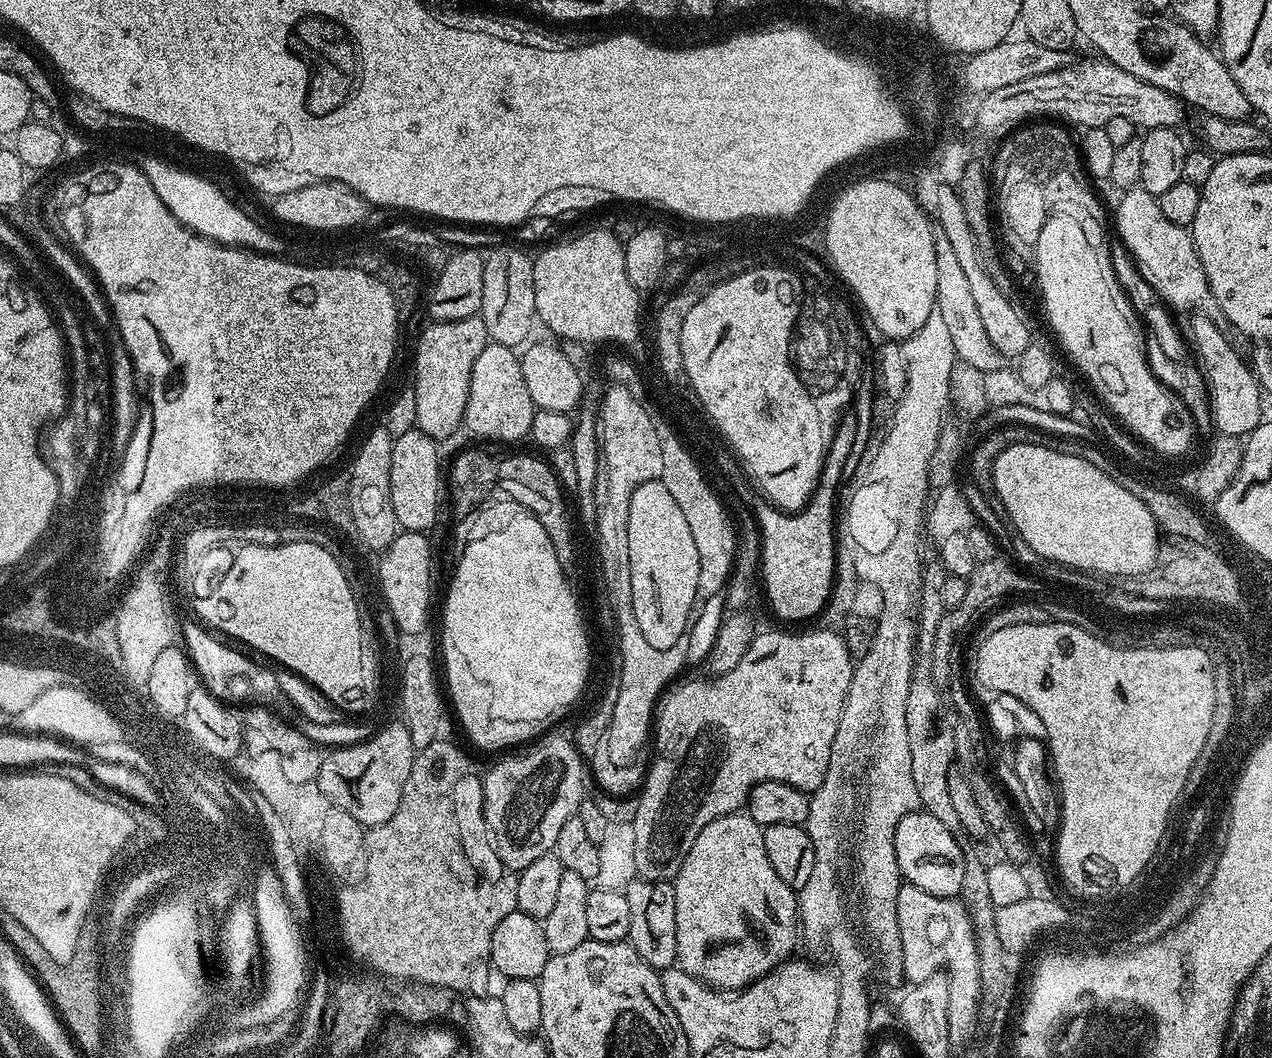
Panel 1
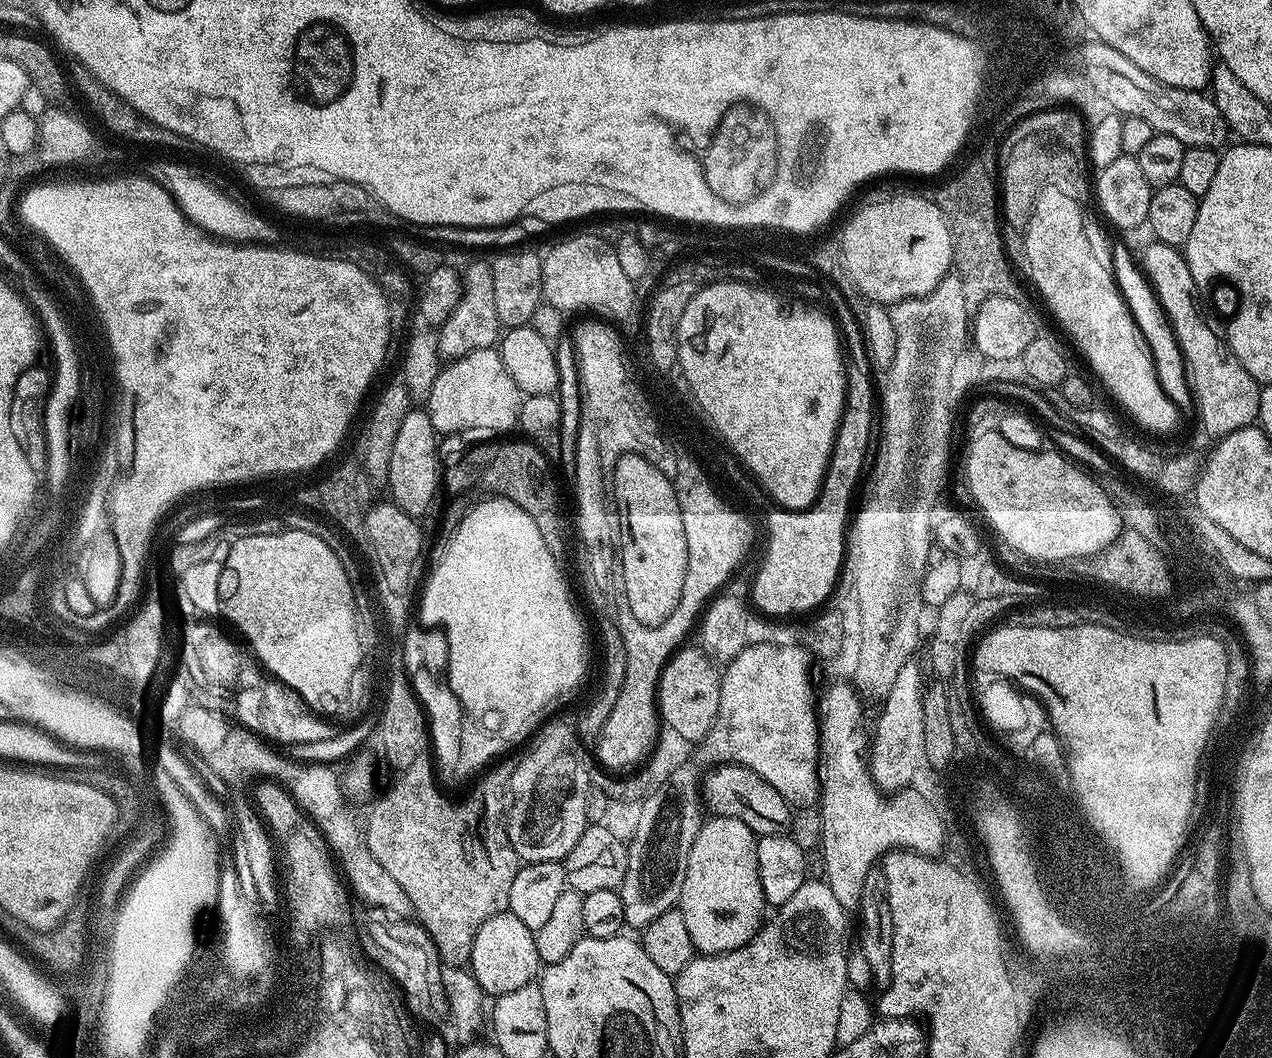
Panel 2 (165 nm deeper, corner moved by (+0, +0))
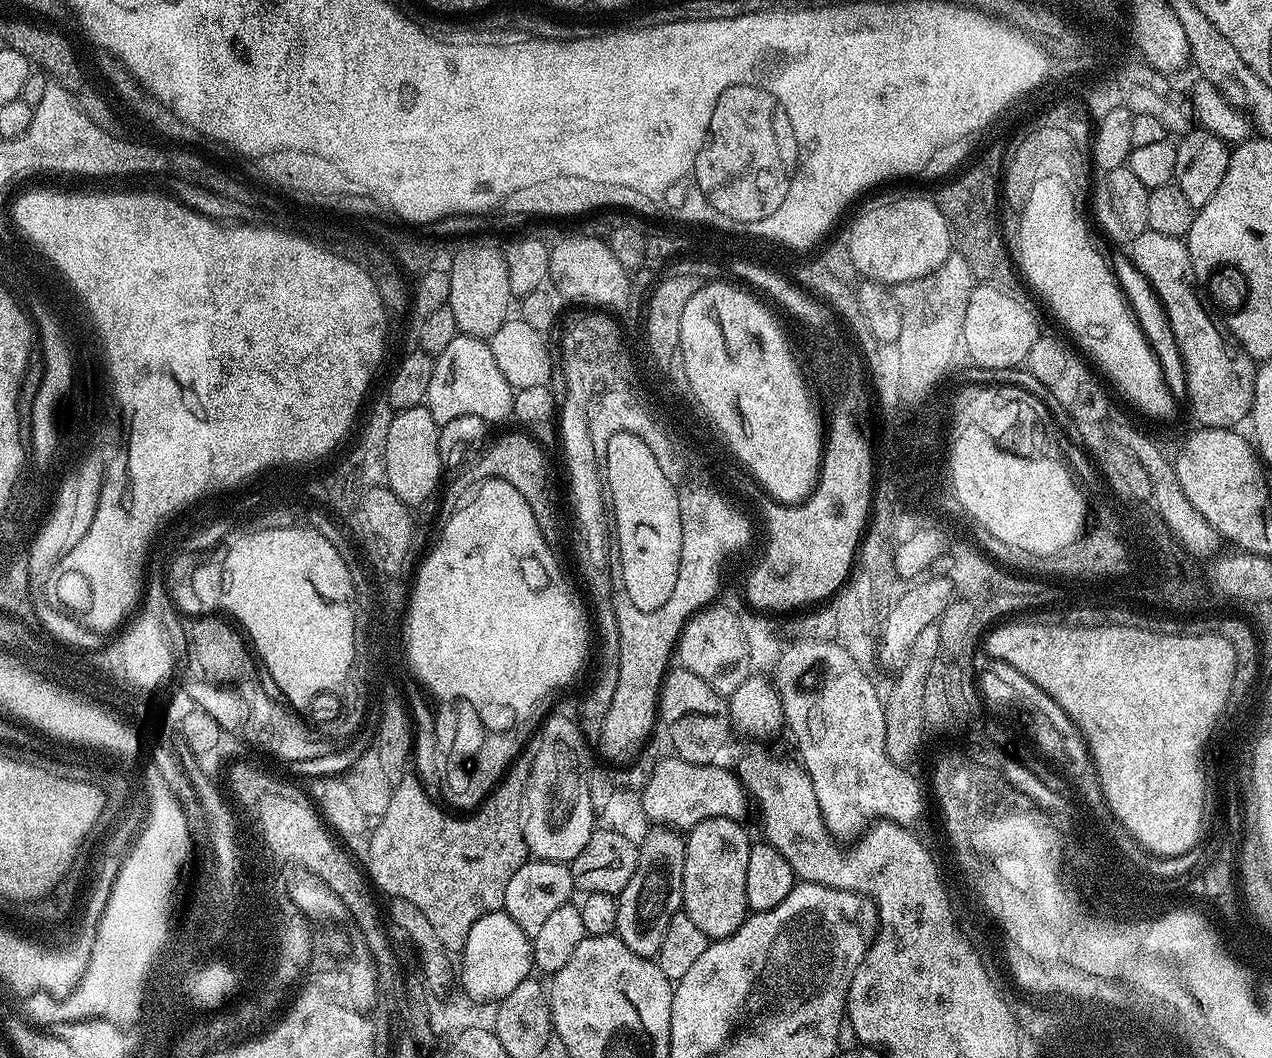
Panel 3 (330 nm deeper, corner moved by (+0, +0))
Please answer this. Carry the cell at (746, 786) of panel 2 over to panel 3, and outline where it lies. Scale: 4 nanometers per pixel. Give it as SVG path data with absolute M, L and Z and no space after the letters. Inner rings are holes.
M672 755L650 774L648 780L643 781L644 793L638 796L640 804L648 820L653 825L671 828L673 830L687 830L706 818L730 818L743 821L744 815L750 812L750 797L740 784L740 777L735 771L719 768L719 763L691 764L681 756Z

